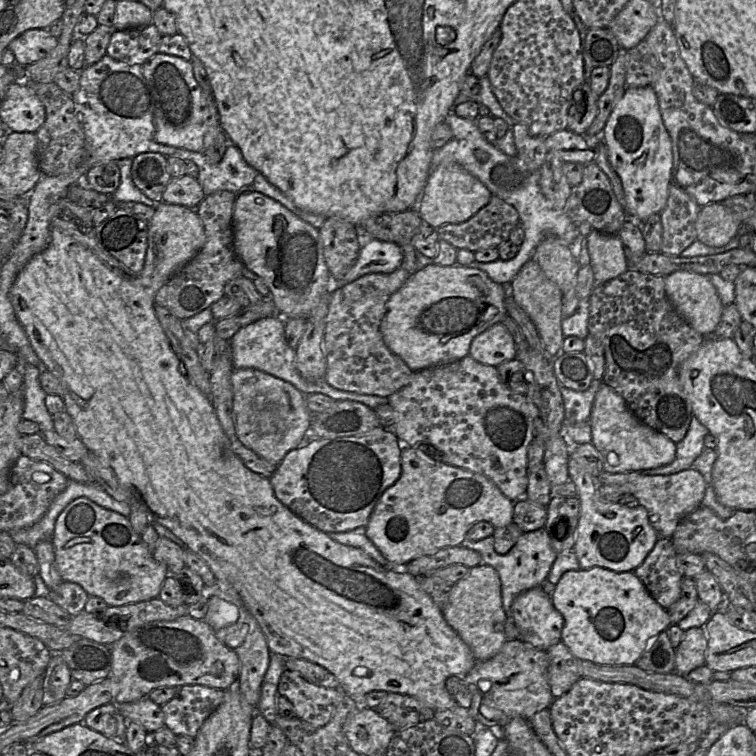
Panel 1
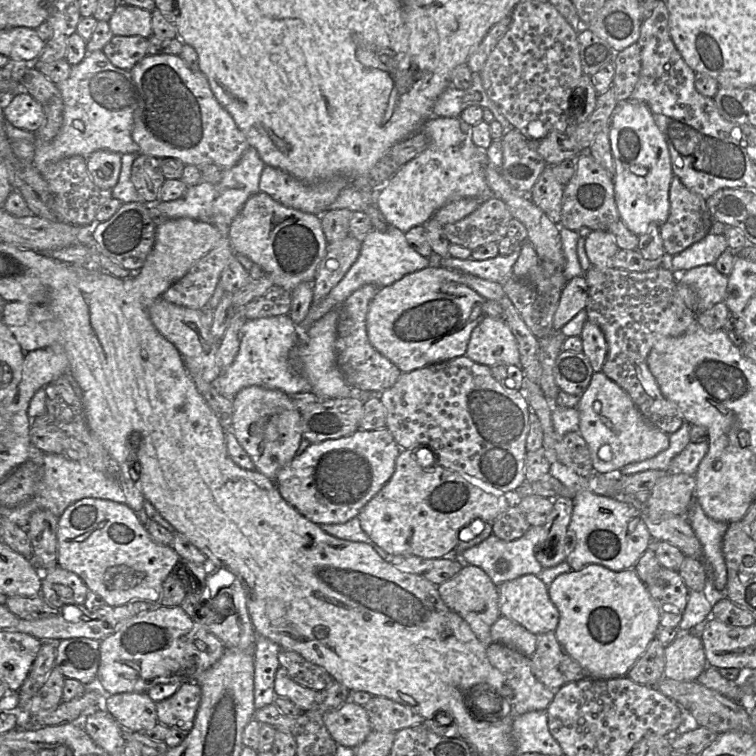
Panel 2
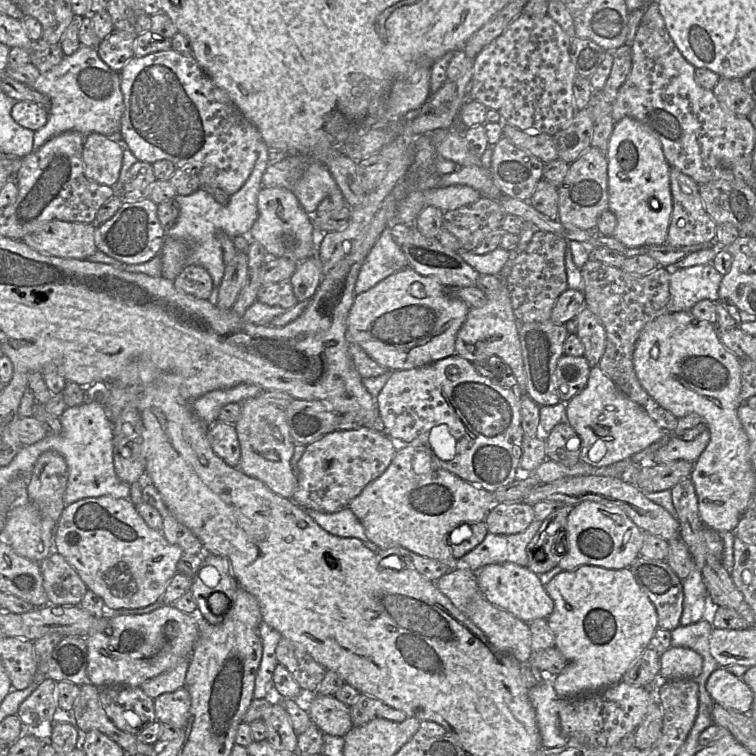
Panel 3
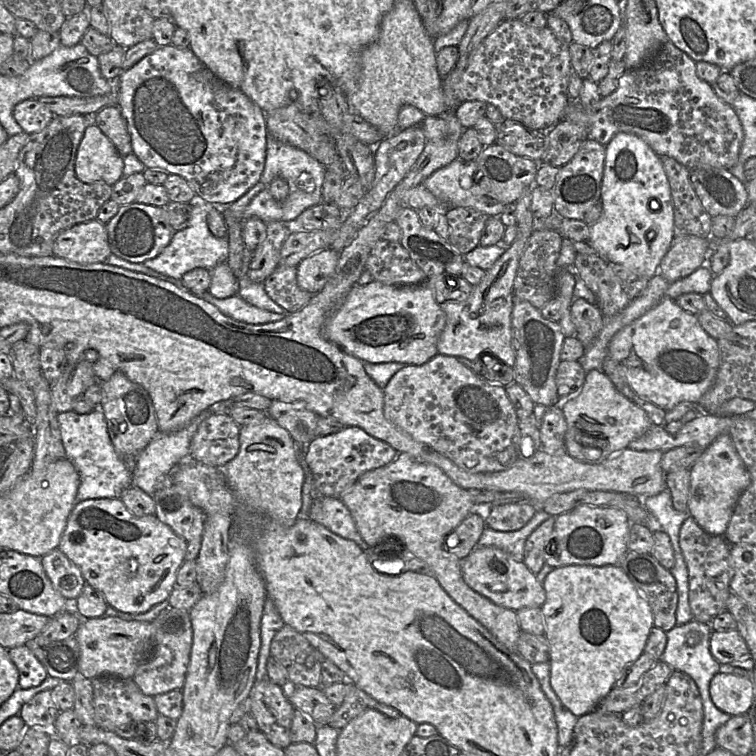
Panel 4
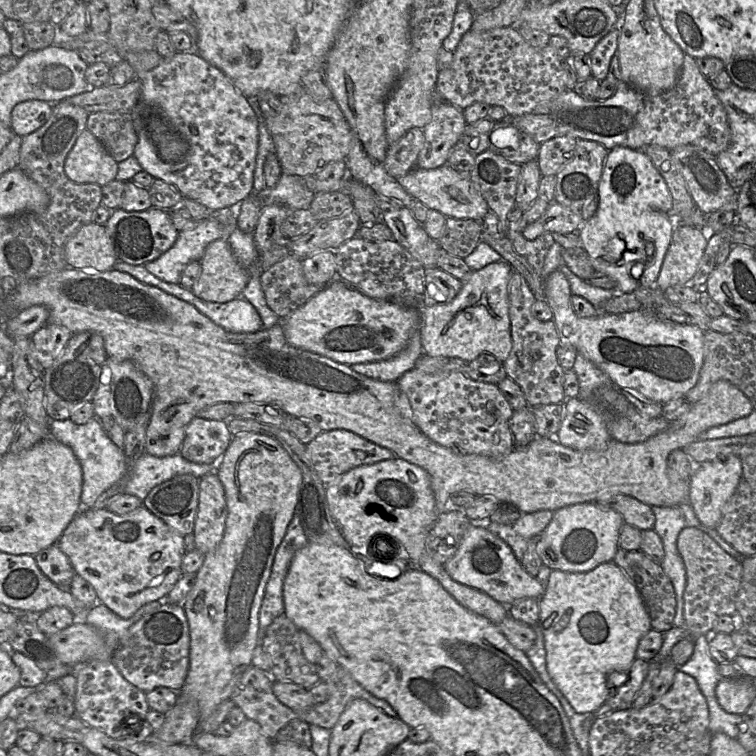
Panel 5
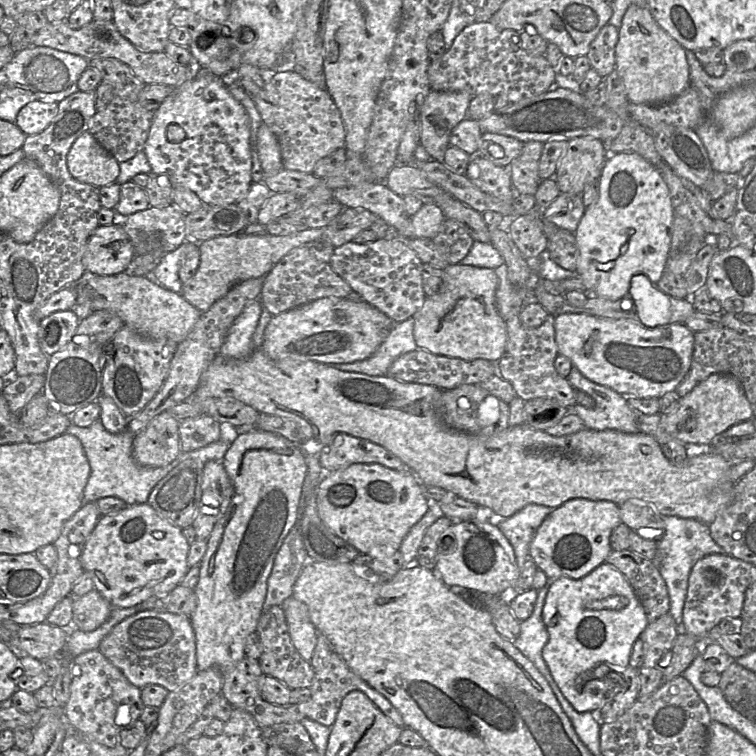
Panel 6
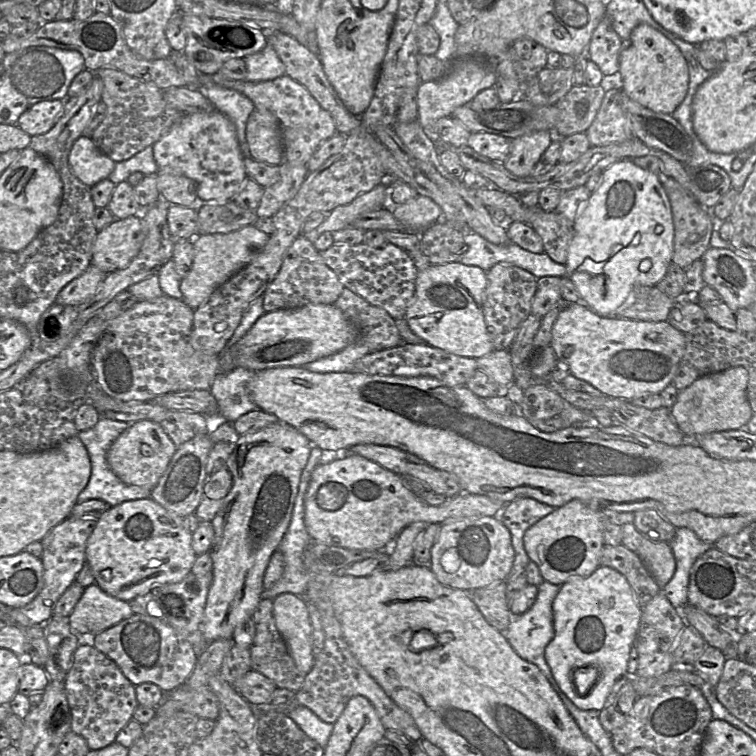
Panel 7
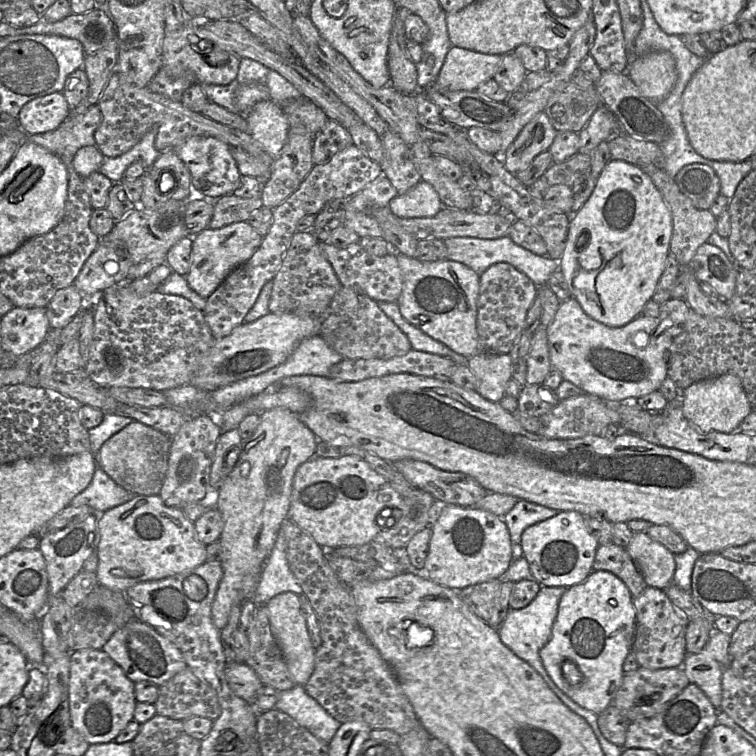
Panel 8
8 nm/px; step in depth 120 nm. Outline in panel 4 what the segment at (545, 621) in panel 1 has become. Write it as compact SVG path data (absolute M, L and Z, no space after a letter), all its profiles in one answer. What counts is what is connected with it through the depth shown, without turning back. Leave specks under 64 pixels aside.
M476 546L461 560L461 572L466 584L477 593L497 605L518 611L522 608L539 607L546 600L546 592L523 561L516 561L511 555L492 546Z

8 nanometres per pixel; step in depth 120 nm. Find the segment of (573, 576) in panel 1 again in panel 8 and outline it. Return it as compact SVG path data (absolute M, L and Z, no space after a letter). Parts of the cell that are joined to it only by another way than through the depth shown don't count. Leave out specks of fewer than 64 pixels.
M591 571L584 581L568 587L561 596L551 637L539 653L554 684L596 715L611 704L622 683L624 661L632 652L636 621L633 598L615 574Z

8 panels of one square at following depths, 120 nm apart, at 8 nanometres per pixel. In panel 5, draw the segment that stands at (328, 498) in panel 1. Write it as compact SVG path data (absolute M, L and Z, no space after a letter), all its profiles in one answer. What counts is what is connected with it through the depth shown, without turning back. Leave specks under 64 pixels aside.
M344 429L322 432L306 445L306 453L324 486L334 482L341 475L355 467L371 465L395 457L390 449Z

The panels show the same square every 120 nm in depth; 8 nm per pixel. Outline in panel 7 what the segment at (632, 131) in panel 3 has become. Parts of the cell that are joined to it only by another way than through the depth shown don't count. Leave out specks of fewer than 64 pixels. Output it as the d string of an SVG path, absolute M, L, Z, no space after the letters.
M619 161L602 172L601 183L598 188L591 193L588 201L583 205L578 217L573 222L573 240L568 250L568 258L565 264L567 275L575 285L580 294L581 302L591 310L603 317L614 316L614 312L621 307L627 300L630 293L637 286L653 287L659 283L665 276L667 269L672 262L673 254L674 225L672 220L671 206L665 189L660 183L658 177L650 171L647 171L632 162Z

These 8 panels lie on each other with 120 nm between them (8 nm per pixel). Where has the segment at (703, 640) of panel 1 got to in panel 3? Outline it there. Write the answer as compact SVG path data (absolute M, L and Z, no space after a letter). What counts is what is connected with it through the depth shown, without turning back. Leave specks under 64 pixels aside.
M671 646L660 656L660 676L665 680L695 679L702 667L703 658L690 648Z

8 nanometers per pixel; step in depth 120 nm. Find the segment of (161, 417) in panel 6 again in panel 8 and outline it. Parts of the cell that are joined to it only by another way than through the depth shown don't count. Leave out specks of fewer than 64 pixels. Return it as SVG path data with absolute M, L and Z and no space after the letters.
M132 421L104 443L97 463L125 490L139 496L156 496L166 476L170 447L171 437L139 421Z

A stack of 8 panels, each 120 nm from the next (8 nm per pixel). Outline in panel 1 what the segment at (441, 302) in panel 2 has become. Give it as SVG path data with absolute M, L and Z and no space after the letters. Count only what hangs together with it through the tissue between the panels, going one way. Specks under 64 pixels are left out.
M429 264L415 272L391 295L380 331L388 349L413 371L445 365L469 355L474 337L508 315L505 298L509 287L467 266Z

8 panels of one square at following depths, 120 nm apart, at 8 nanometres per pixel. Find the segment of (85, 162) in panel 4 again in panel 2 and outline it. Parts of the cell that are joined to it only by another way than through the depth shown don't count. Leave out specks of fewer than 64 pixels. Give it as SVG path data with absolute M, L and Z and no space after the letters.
M107 150L93 152L86 160L93 183L101 189L112 190L118 183L122 155Z

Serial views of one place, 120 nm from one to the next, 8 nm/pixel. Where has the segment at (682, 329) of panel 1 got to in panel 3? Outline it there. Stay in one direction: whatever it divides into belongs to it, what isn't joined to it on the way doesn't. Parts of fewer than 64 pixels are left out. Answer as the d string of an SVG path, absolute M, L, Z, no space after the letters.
M588 260L580 269L584 280L585 306L600 320L606 332L605 352L597 365L631 400L642 406L649 416L665 432L673 432L678 424L678 418L658 404L640 384L633 364L635 345L641 330L645 325L660 315L666 314L670 299L671 273L664 267L658 267L645 275L631 274L597 260Z

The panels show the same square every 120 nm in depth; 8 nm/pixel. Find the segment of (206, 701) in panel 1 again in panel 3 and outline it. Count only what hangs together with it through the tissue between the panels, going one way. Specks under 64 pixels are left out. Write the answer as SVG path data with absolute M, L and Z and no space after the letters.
M185 686L154 699L156 719L162 724L172 724L179 729L187 723L190 706L191 696Z

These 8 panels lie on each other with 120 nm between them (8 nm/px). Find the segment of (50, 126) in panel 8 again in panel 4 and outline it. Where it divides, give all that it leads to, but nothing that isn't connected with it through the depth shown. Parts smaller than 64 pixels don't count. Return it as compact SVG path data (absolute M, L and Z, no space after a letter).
M26 99L13 109L13 118L28 135L42 131L54 114L37 99Z

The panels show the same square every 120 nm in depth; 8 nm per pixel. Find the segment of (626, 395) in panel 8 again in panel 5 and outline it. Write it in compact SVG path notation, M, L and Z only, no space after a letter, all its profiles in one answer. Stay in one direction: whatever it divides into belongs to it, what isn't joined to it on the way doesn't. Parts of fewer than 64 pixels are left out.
M555 270L545 278L544 299L550 305L561 345L573 347L602 370L618 389L625 389L643 402L665 404L685 397L699 379L704 363L704 331L693 324L677 323L652 309L641 308L621 314L598 313L593 317L579 317L571 304L571 289L566 276Z

